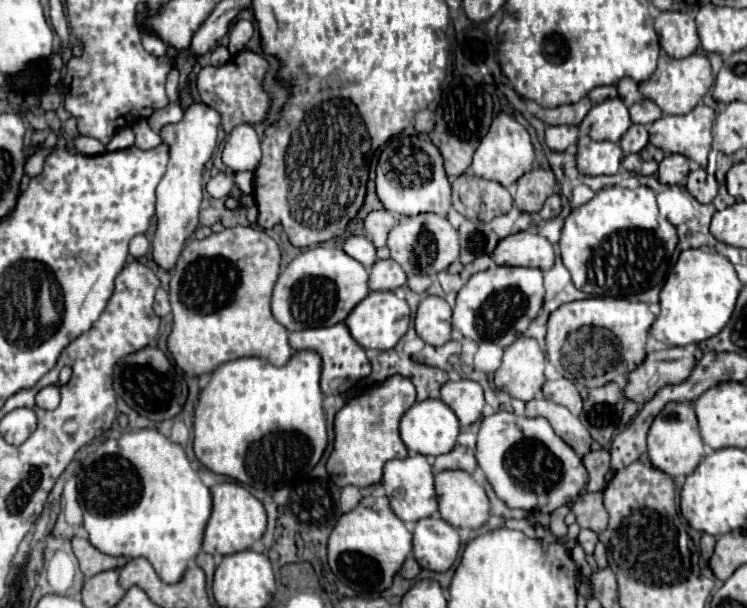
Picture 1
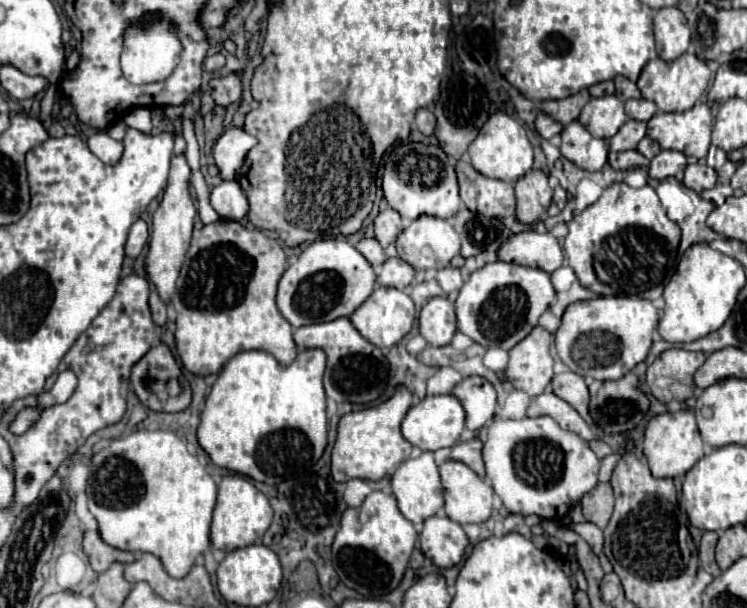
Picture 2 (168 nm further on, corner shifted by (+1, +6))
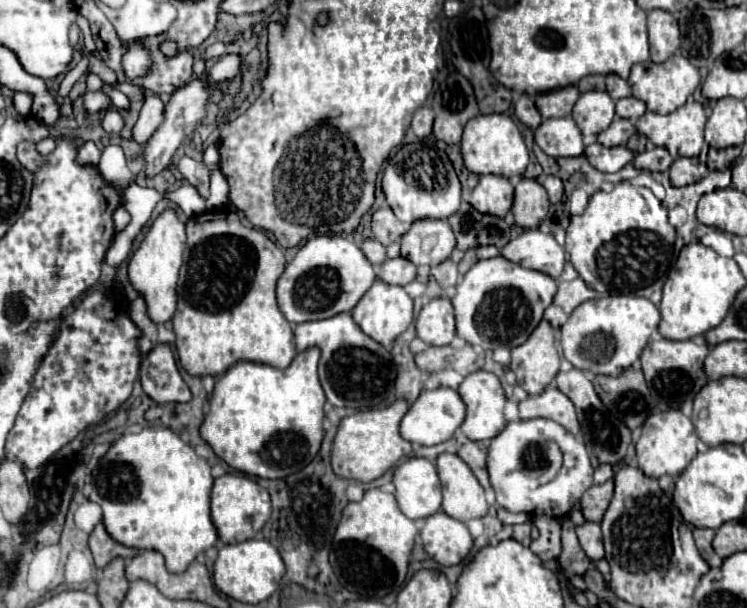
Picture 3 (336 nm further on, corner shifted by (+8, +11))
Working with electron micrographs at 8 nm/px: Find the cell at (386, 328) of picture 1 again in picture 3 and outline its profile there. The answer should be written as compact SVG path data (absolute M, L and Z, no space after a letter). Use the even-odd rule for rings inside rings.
M375 281L373 287L363 295L363 299L355 305L355 309L351 311L351 317L355 319L355 323L363 329L365 335L369 335L371 339L375 339L377 343L381 343L383 347L391 349L393 341L411 325L413 321L413 299L405 293L403 287L395 287L395 285L387 285L383 281Z

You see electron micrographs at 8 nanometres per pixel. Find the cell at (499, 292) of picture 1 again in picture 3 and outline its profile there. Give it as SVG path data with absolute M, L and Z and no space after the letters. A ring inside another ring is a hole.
M493 257L485 261L477 261L459 281L457 295L453 297L455 307L455 321L457 321L457 335L463 337L467 343L483 347L485 351L491 351L495 347L519 347L527 337L533 333L533 329L539 325L543 311L553 303L553 297L557 293L557 283L545 273L525 269L505 257Z

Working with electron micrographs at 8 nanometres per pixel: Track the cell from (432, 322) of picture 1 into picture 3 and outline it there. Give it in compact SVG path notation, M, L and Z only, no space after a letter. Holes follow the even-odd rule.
M447 297L429 301L417 317L417 337L427 345L449 345L455 337L453 305Z

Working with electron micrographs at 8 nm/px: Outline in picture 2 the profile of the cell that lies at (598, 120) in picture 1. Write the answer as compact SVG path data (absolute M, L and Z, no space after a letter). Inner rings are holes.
M616 96L590 98L588 104L582 108L578 122L582 122L582 126L592 136L610 140L620 130L620 126L626 122L624 102L618 100Z

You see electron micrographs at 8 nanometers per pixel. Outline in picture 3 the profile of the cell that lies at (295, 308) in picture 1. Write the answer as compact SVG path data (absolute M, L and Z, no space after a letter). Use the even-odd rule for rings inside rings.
M341 235L309 239L283 271L277 283L279 309L291 323L329 319L351 311L375 281L373 265L363 251Z

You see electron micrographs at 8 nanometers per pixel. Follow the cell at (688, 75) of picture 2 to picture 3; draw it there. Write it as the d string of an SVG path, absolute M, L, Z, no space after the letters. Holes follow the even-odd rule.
M673 55L665 63L653 63L653 61L637 63L631 69L631 75L627 79L627 83L633 89L633 97L639 97L647 105L647 111L653 111L659 115L673 113L675 109L685 105L687 97L697 89L699 81L701 81L701 75L697 67L693 67L683 55Z

